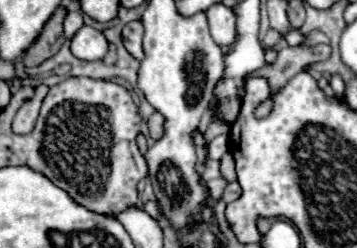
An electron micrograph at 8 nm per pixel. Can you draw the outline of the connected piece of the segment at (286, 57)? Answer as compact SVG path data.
M300 44L300 46L292 46L292 48L282 48L278 52L278 58L274 64L264 66L262 70L250 74L250 76L264 76L268 78L268 84L272 88L272 92L280 92L286 82L298 74L300 70L304 70L306 66L314 64L314 62L324 62L330 58L330 46L328 44L316 44L316 46L308 46L308 44Z

